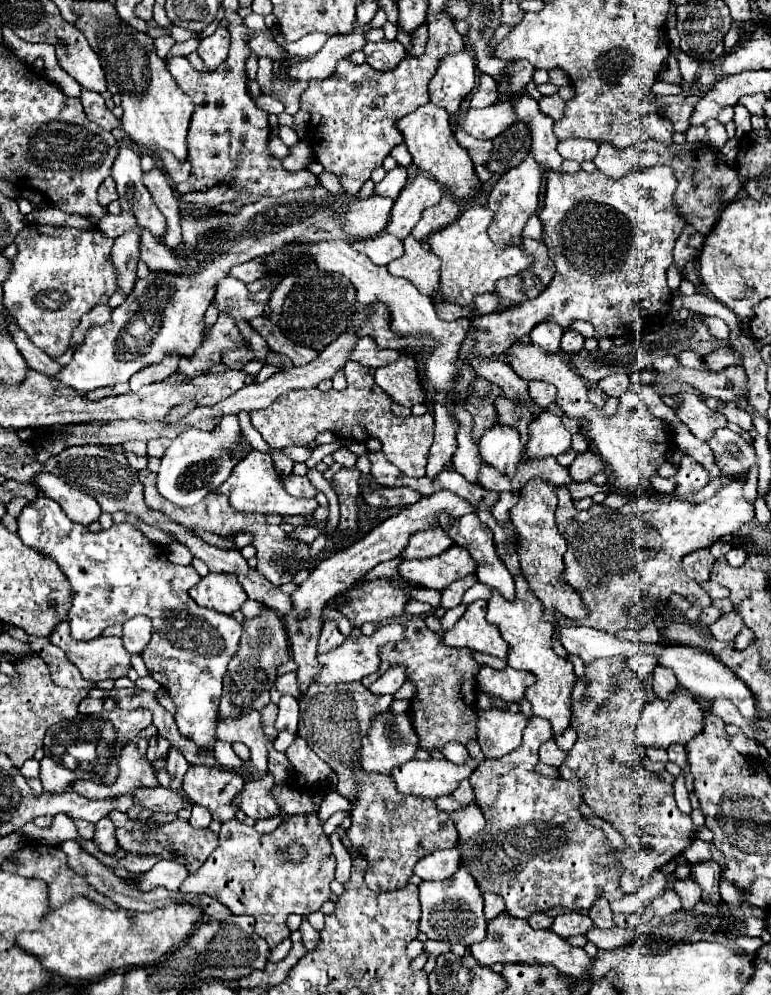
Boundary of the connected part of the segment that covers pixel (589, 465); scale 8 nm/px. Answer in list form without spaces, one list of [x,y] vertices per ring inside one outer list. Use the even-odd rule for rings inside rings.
[[[585,452],[585,454],[577,454],[575,462],[569,466],[569,474],[573,480],[577,482],[587,482],[589,478],[593,478],[595,474],[603,472],[605,464],[603,460],[595,454],[595,452]]]

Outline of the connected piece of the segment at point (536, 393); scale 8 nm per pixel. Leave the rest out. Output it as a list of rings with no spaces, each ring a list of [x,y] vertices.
[[[529,382],[529,394],[535,404],[547,408],[551,402],[555,402],[555,386],[547,382]]]

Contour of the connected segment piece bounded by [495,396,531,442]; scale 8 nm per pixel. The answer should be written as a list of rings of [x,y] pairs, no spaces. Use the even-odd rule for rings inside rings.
[[[499,398],[497,402],[497,422],[509,424],[513,428],[519,430],[519,434],[523,436],[523,442],[527,442],[527,428],[531,424],[531,412],[529,406],[519,406],[515,402],[511,402],[509,398]]]

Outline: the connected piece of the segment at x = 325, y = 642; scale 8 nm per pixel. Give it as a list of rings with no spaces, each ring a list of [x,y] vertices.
[[[325,622],[323,630],[321,630],[317,653],[327,653],[328,651],[338,647],[345,641],[346,637],[337,630],[335,622]]]

